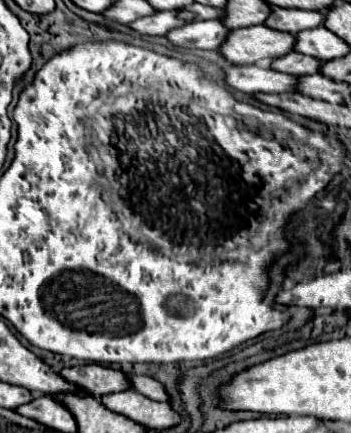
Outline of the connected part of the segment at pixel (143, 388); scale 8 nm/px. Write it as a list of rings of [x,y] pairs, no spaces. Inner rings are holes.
[[[127,374],[127,380],[131,382],[131,388],[137,390],[139,394],[147,396],[147,398],[153,398],[157,402],[167,402],[167,394],[165,394],[165,388],[153,380],[151,376],[137,376],[137,374]]]

